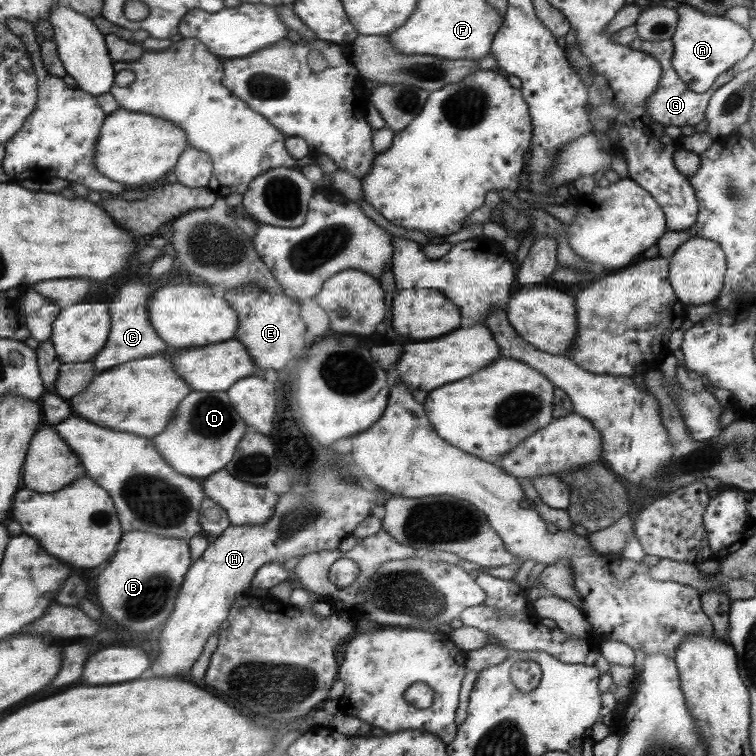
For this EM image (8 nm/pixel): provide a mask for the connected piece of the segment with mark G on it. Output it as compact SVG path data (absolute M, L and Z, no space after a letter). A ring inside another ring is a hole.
M632 24L632 26L626 26L626 28L622 30L618 30L618 32L610 35L610 38L616 44L632 47L634 50L644 51L647 55L652 55L653 58L658 59L662 64L663 77L659 83L659 89L656 90L655 94L652 94L652 97L647 103L646 110L650 118L654 118L658 123L662 123L664 126L676 126L681 128L684 126L694 127L695 125L699 125L699 123L703 122L706 118L706 112L710 105L711 97L722 86L726 85L730 80L733 80L735 74L737 74L736 70L732 68L732 70L722 74L719 79L716 80L711 90L704 93L696 93L679 78L678 72L672 67L671 61L675 54L675 45L672 39L662 40L660 42L650 42L646 39L642 39L638 33L638 27L634 24Z

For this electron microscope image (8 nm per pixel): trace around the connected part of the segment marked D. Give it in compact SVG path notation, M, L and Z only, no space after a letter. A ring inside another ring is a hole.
M192 390L180 404L171 424L168 424L168 430L164 429L164 434L158 434L152 439L160 454L176 471L179 471L180 474L188 475L192 479L204 480L211 477L214 472L222 470L235 456L236 450L238 450L238 442L243 440L244 430L246 430L244 421L245 419L238 413L231 402L230 396L226 396L226 392L208 394L208 392Z

